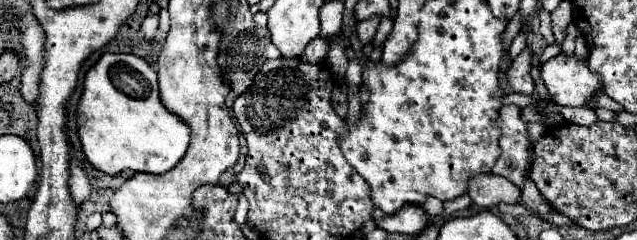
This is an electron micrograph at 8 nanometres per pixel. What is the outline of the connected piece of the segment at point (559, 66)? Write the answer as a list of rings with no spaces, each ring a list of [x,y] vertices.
[[[559,53],[557,57],[549,59],[547,63],[541,65],[541,81],[549,93],[549,99],[559,103],[559,105],[569,105],[569,107],[583,107],[597,91],[601,91],[599,77],[593,75],[587,67],[585,61],[579,61],[575,55],[567,57]]]

